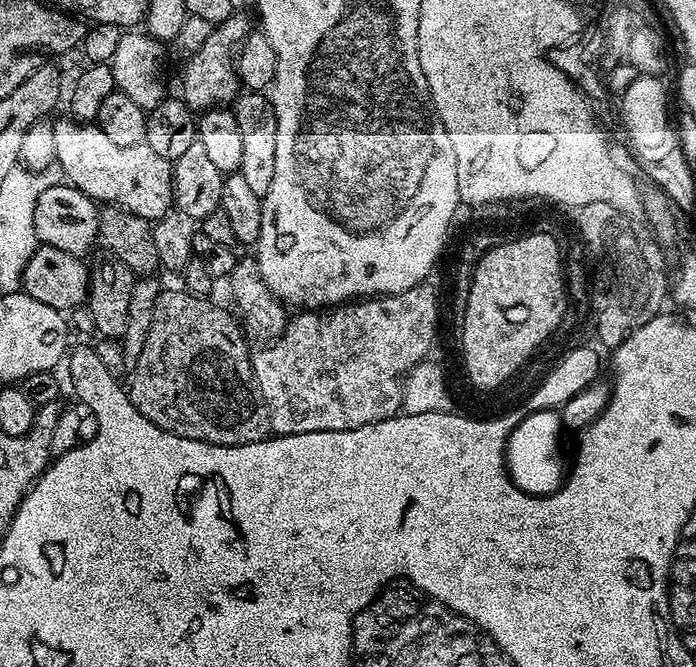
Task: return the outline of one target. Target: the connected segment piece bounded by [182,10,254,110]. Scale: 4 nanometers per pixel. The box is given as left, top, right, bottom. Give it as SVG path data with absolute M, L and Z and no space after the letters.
M240 10L233 11L231 16L219 21L213 27L210 38L187 57L184 64L184 93L182 99L193 110L207 110L228 106L235 101L242 85L240 77L236 75L234 49L243 44L249 32L253 31L254 24L248 21L248 16Z

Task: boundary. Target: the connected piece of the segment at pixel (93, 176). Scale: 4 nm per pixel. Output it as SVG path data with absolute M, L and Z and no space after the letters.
M72 118L51 125L54 136L55 163L64 171L63 179L82 190L101 205L116 204L150 222L161 220L173 211L173 161L160 157L148 144L118 146L95 123L77 123Z

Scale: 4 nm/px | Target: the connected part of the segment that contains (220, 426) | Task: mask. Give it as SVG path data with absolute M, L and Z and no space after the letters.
M187 290L161 291L154 306L145 346L138 362L130 370L132 381L126 384L128 397L141 414L150 418L150 422L175 436L201 440L207 444L225 444L231 448L239 444L253 444L265 439L270 429L264 399L252 378L249 341L231 311L228 313L214 301L204 299L208 298Z

